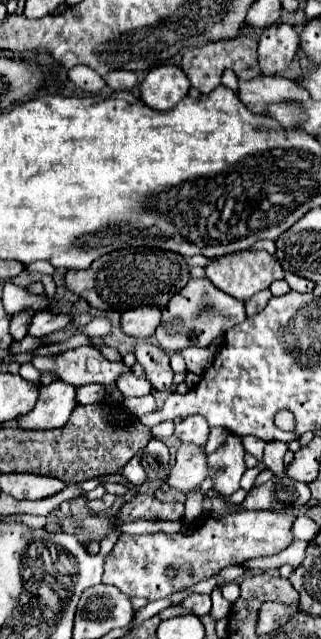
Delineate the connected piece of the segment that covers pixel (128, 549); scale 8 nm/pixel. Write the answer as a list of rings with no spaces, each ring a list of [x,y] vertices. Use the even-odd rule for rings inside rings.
[[[243,510],[237,514],[229,514],[223,520],[213,520],[209,518],[207,524],[197,528],[193,536],[183,536],[183,534],[121,534],[119,540],[115,542],[113,550],[105,556],[105,572],[103,572],[103,584],[113,584],[127,596],[143,596],[149,600],[159,600],[167,598],[175,590],[183,590],[191,584],[197,584],[201,580],[207,580],[209,576],[217,574],[225,566],[233,564],[243,564],[253,558],[261,556],[273,556],[281,550],[285,550],[293,540],[291,540],[291,524],[295,522],[295,516],[291,514],[279,514],[271,510]],[[173,566],[177,568],[175,578],[167,578],[165,570]]]

